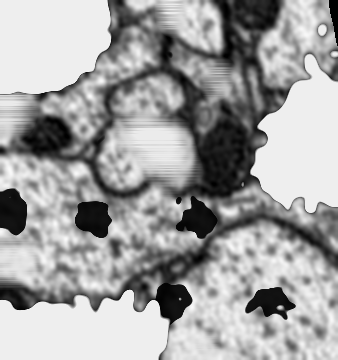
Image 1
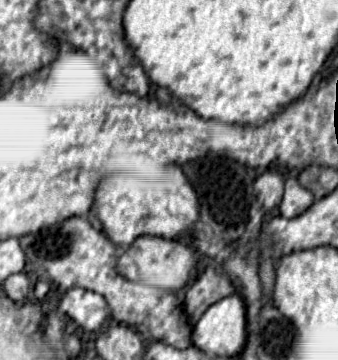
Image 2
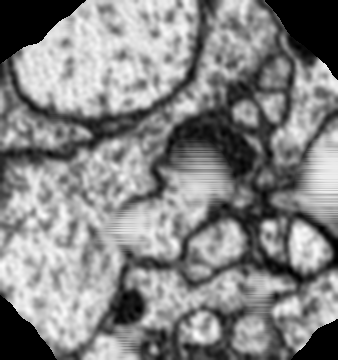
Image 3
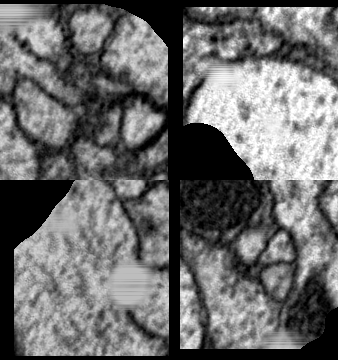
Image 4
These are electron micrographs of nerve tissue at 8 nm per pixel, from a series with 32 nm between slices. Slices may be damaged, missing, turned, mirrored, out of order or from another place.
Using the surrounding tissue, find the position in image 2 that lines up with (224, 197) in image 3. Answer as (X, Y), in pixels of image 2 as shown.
(196, 231)

